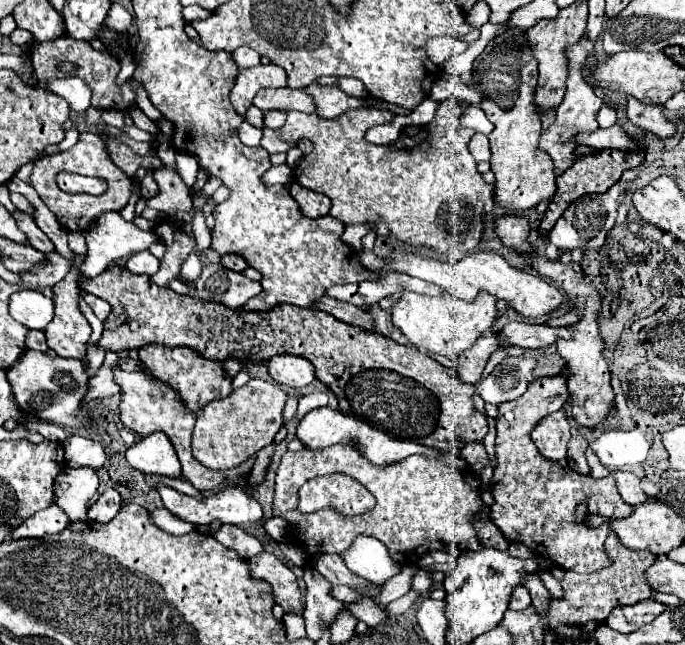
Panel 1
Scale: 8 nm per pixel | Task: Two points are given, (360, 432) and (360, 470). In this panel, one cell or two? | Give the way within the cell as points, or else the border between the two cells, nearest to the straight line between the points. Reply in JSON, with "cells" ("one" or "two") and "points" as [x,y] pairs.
{"cells":"two","points":[[333,446],[341,444],[346,445],[346,448],[352,448],[354,452],[357,452],[364,460],[369,461],[376,468],[386,468],[388,466]]}

